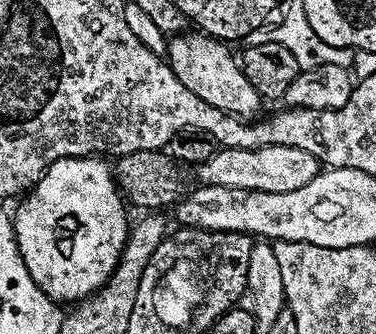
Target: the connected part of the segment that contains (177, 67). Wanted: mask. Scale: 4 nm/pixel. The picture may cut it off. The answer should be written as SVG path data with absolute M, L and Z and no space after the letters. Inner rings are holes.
M184 33L170 36L167 44L166 62L170 63L177 81L196 95L205 105L213 105L213 109L221 109L230 115L250 120L258 116L261 97L253 85L249 85L249 77L245 77L240 60L230 51L228 44L215 39L206 33Z

